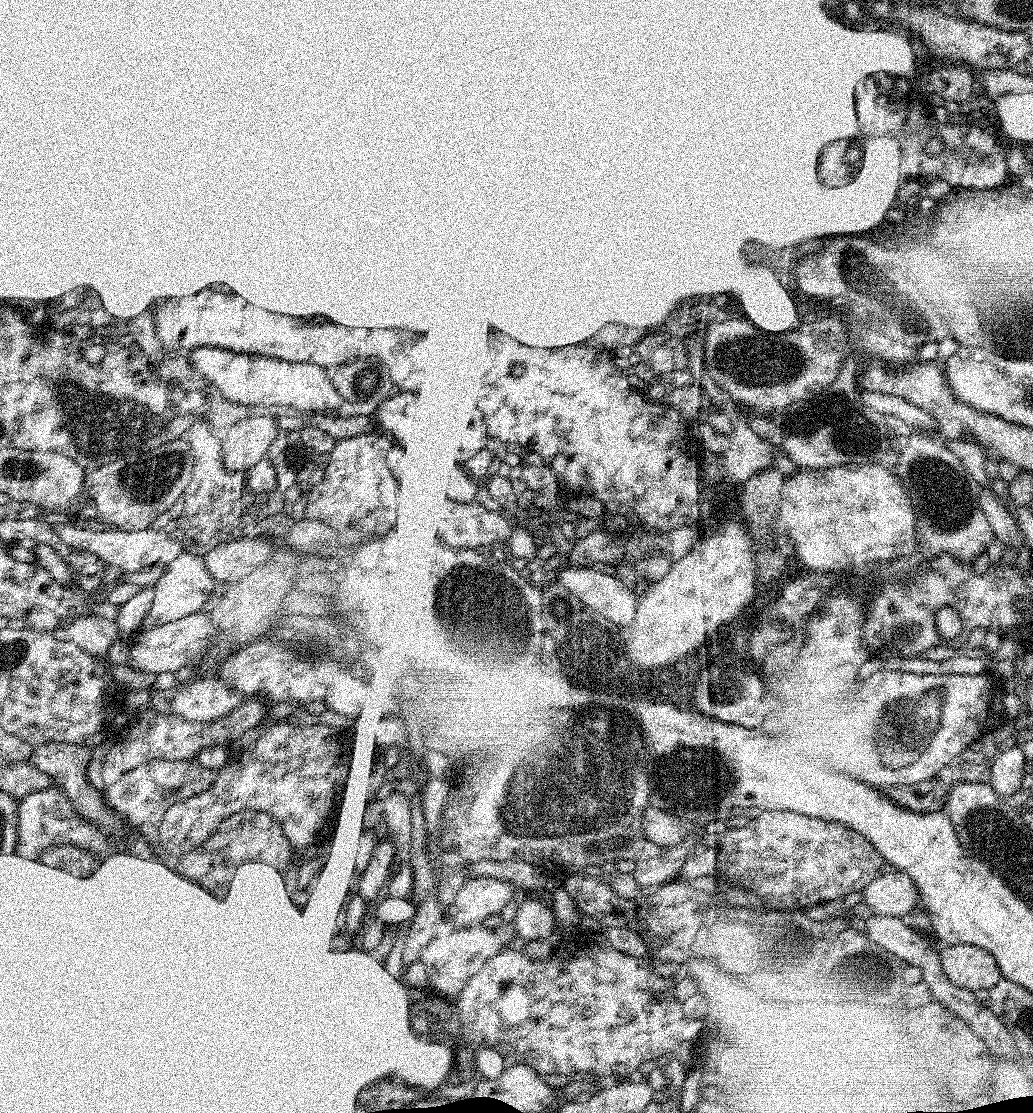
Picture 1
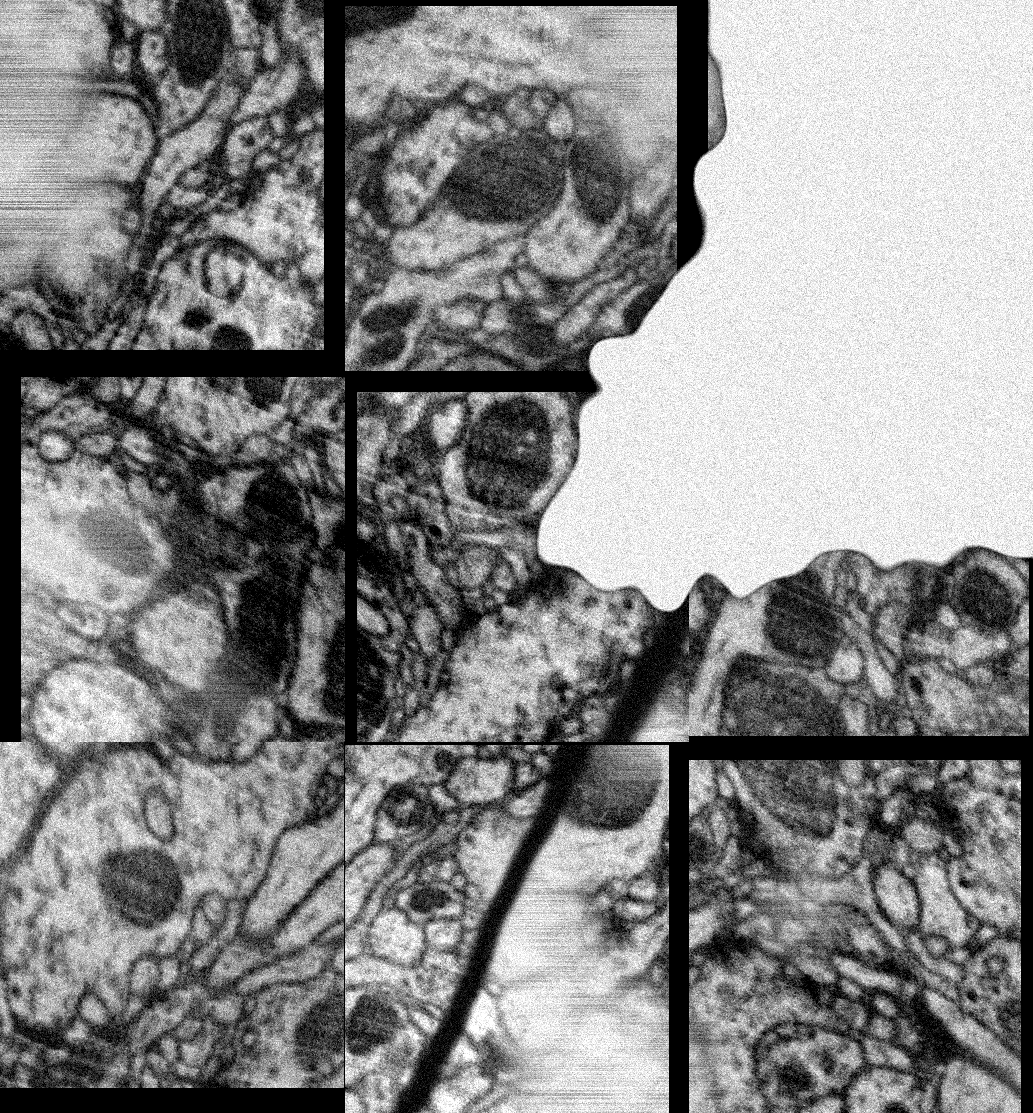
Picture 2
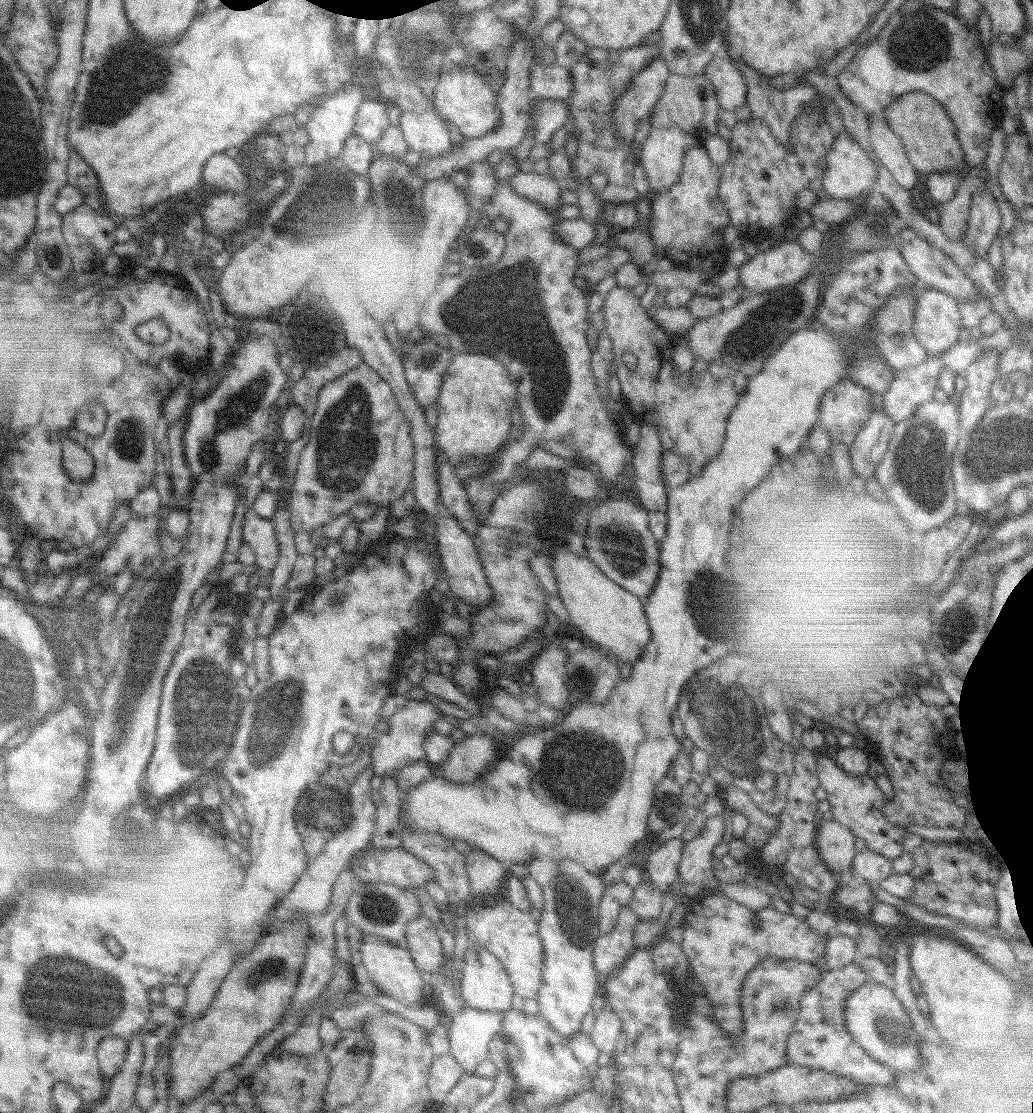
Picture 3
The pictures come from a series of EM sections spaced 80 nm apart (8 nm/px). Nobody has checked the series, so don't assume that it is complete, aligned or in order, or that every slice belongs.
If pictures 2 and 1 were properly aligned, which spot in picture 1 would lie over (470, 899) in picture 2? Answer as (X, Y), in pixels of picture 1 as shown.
(301, 483)

